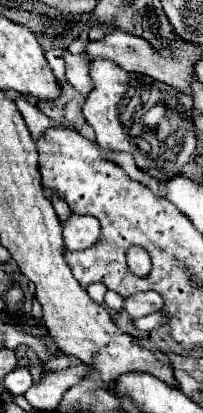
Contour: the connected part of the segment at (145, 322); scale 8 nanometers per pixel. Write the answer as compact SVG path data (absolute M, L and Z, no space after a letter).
M151 313L151 315L147 315L147 317L141 317L141 319L133 319L133 325L137 327L137 329L141 329L141 331L149 331L149 329L157 329L157 327L163 327L163 325L169 325L169 321L167 321L167 317L165 317L167 313Z

